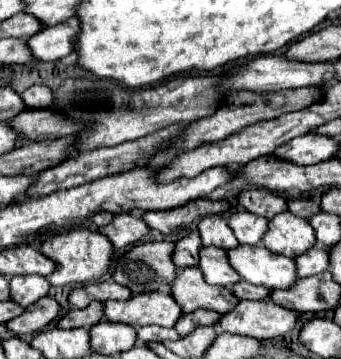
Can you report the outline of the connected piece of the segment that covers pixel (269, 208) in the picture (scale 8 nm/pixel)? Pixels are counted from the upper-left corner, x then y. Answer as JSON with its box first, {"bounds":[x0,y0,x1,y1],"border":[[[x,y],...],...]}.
{"bounds":[238,188,286,220],"border":[[[248,188],[244,192],[240,192],[238,196],[238,204],[242,208],[246,208],[252,214],[264,216],[268,220],[272,220],[276,214],[286,212],[286,198],[278,192],[270,192],[266,188]]]}

